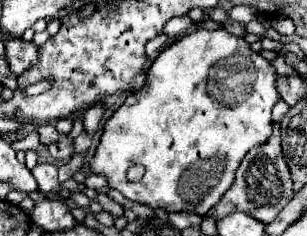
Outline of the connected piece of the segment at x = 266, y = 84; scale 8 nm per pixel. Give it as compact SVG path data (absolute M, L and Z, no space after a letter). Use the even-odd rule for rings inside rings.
M195 30L183 38L179 38L175 44L171 44L169 48L165 48L155 60L153 64L149 66L147 70L147 76L145 76L145 84L131 92L125 100L125 104L107 120L105 128L103 128L103 136L101 136L101 142L95 150L95 156L91 160L91 170L95 174L103 174L107 180L109 180L109 186L111 188L117 188L127 200L133 200L133 202L139 202L139 204L147 204L151 208L163 208L167 212L195 212L199 216L205 216L219 200L221 196L229 190L233 178L235 178L235 170L239 168L243 156L253 148L253 146L259 146L259 144L265 144L271 136L271 110L273 106L279 102L279 92L277 92L277 72L275 72L275 66L271 62L267 62L261 54L253 52L249 48L249 44L245 42L245 38L237 38L233 34L229 34L227 30ZM133 164L141 164L145 166L145 176L139 180L139 182L129 182L127 180L127 170L129 166Z

